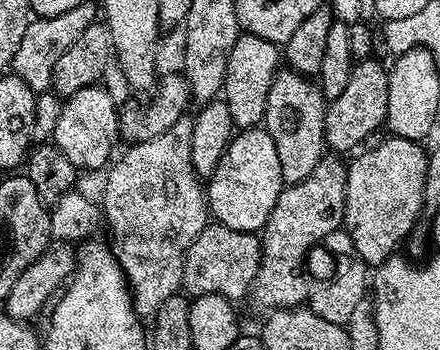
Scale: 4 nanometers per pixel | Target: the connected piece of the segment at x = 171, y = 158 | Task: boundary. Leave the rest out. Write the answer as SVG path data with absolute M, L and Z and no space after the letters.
M190 115L182 116L172 128L165 130L165 134L157 134L157 138L152 140L132 143L119 164L112 163L105 172L107 181L103 184L101 216L105 228L107 224L111 231L111 252L125 274L127 286L131 290L131 301L141 318L154 318L161 302L182 289L183 267L189 246L193 246L197 234L201 234L201 230L209 223L205 188L201 177L193 170L193 157L189 151L191 139L193 119Z

